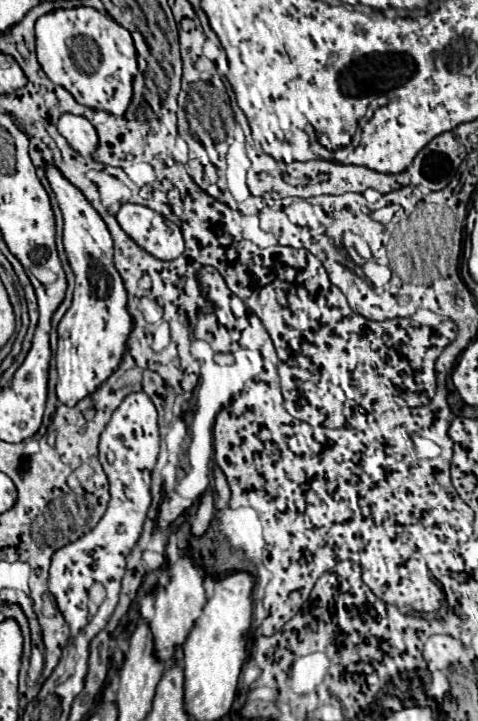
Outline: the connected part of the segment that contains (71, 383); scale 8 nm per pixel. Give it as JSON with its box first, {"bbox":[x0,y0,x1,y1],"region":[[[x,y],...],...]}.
{"bbox":[47,165,133,407],"region":[[[47,165],[47,179],[63,213],[63,245],[77,281],[73,305],[57,327],[57,397],[63,405],[75,407],[119,367],[127,351],[127,337],[133,331],[133,319],[127,311],[123,279],[113,265],[113,241],[105,221],[53,165]]]}

